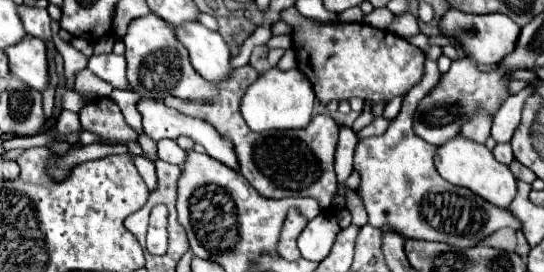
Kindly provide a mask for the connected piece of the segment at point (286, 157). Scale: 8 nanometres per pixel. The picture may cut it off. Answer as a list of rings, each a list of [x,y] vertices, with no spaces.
[[[253,66],[237,68],[229,80],[219,82],[219,98],[213,102],[191,102],[181,100],[175,96],[167,96],[163,100],[169,108],[175,108],[187,116],[203,118],[205,122],[213,124],[213,128],[227,138],[235,154],[239,158],[239,170],[249,180],[249,184],[265,198],[295,198],[295,196],[309,196],[319,202],[323,212],[333,208],[333,200],[337,194],[337,180],[335,180],[335,148],[339,140],[339,124],[329,114],[313,116],[311,124],[303,130],[275,130],[275,132],[253,132],[239,114],[239,102],[247,92],[247,86],[259,76]]]

